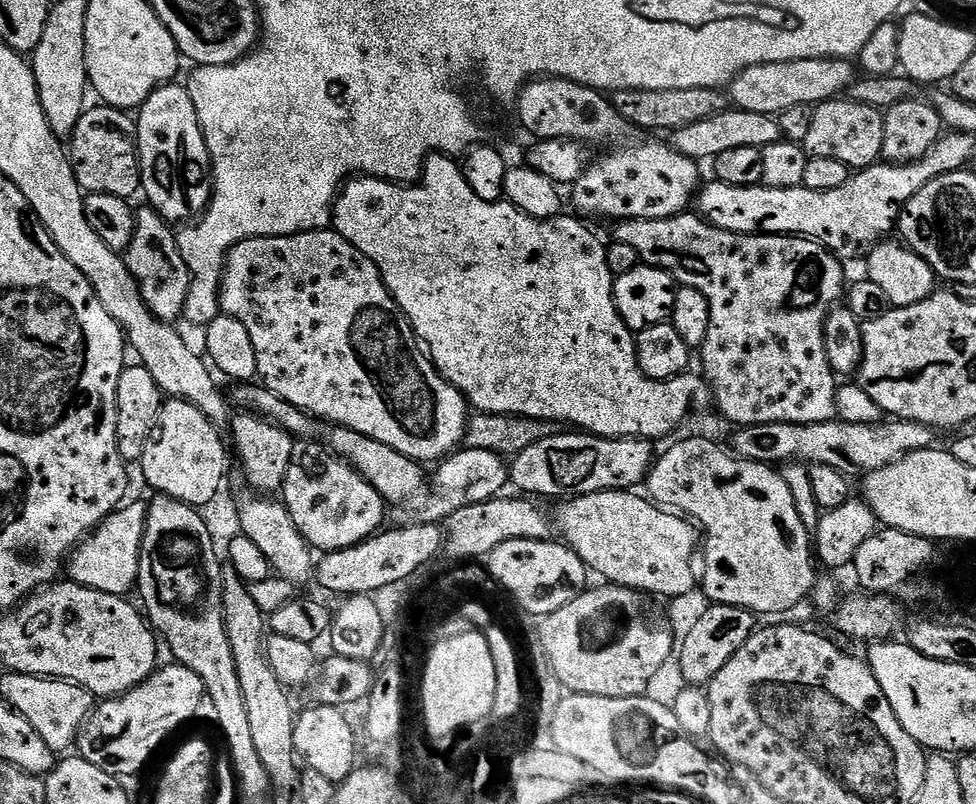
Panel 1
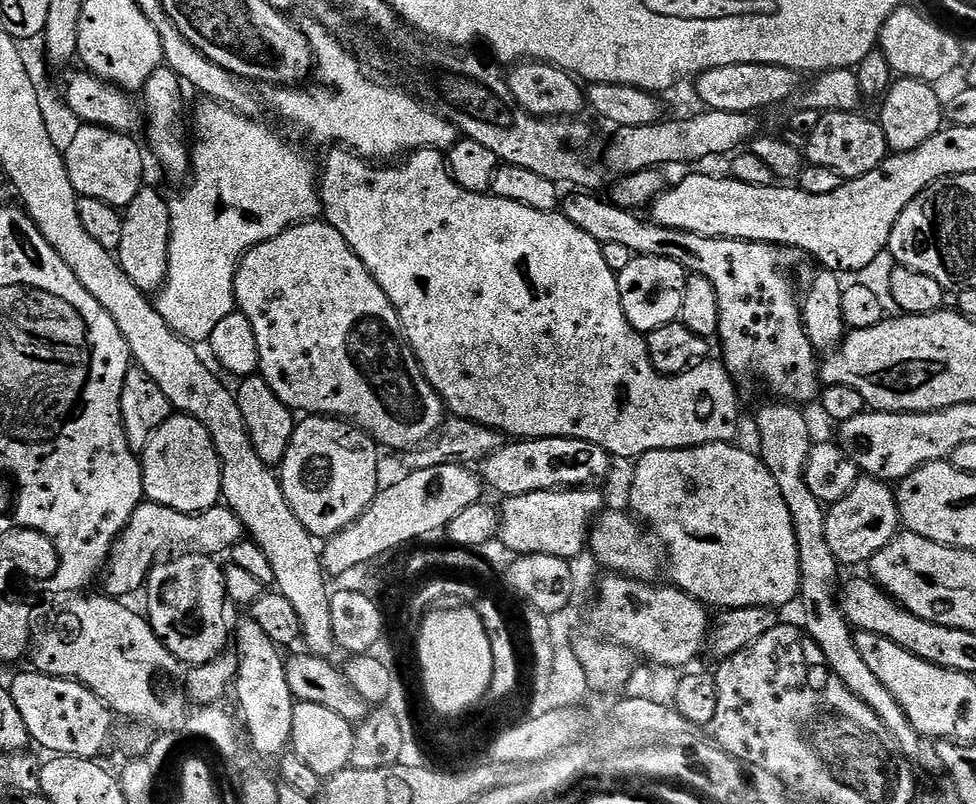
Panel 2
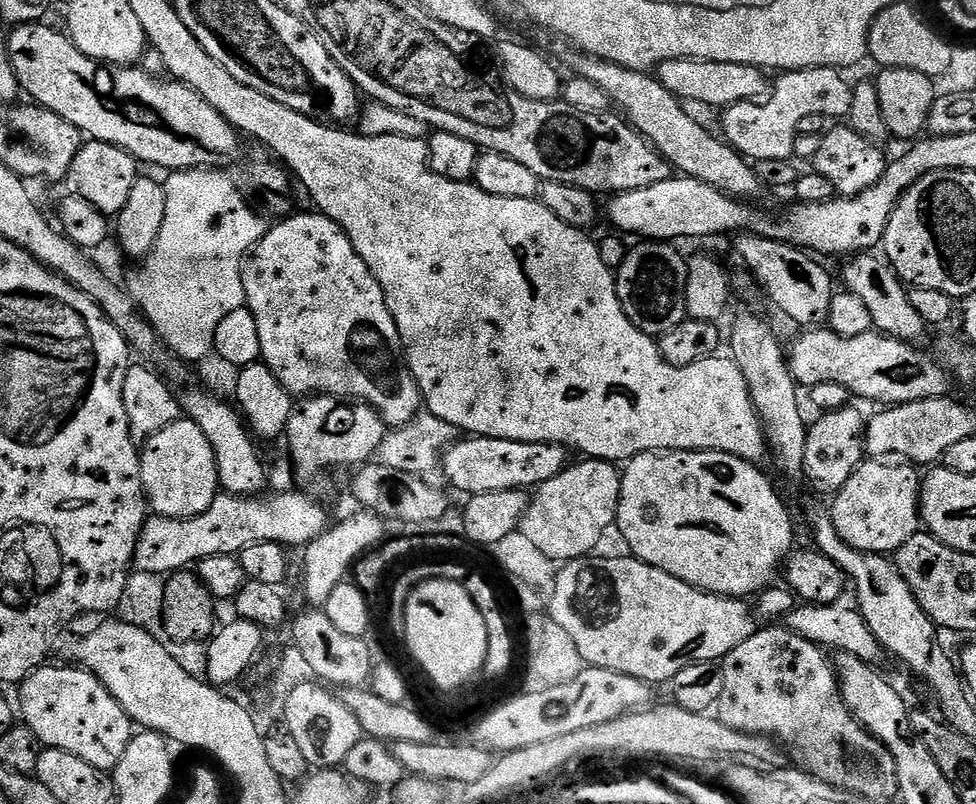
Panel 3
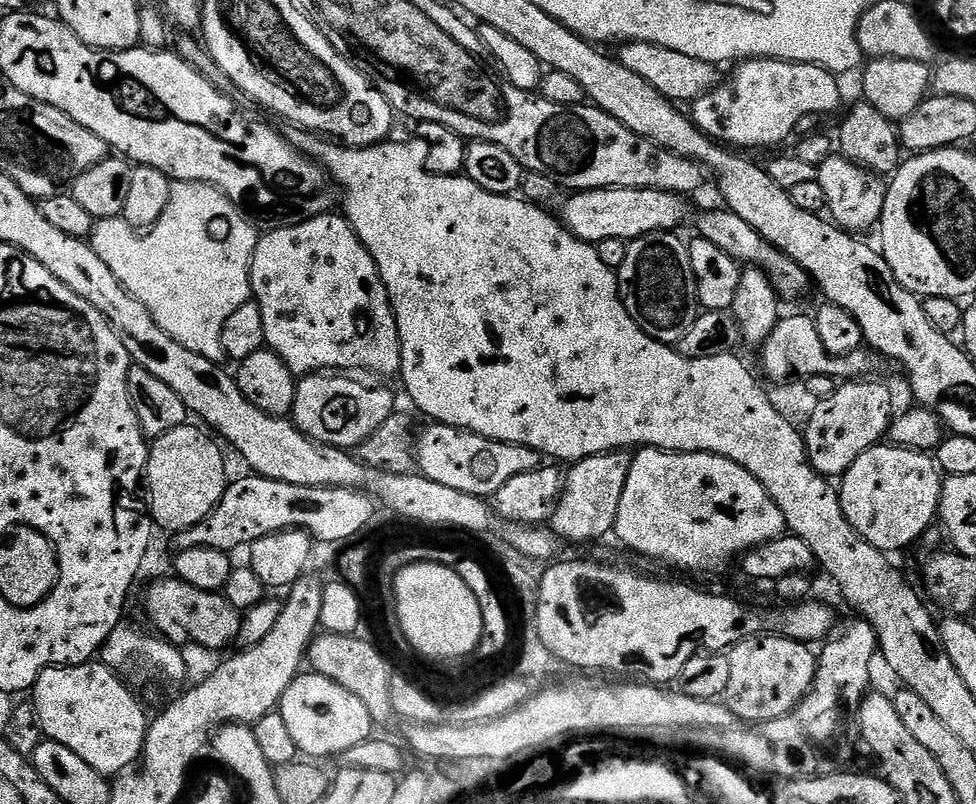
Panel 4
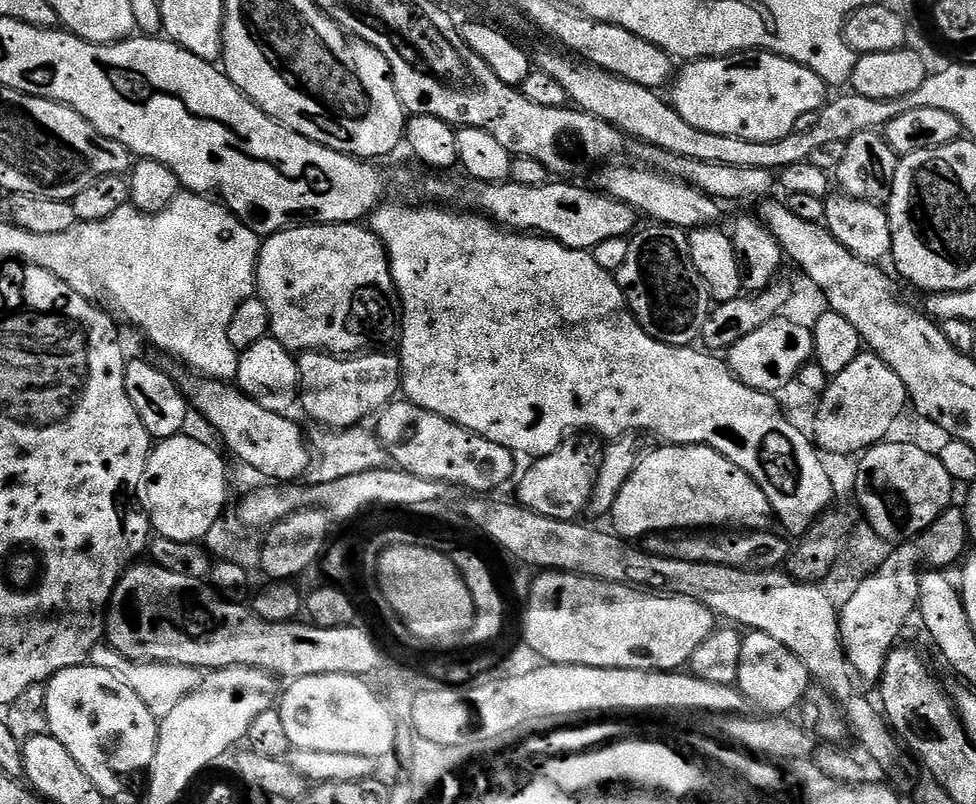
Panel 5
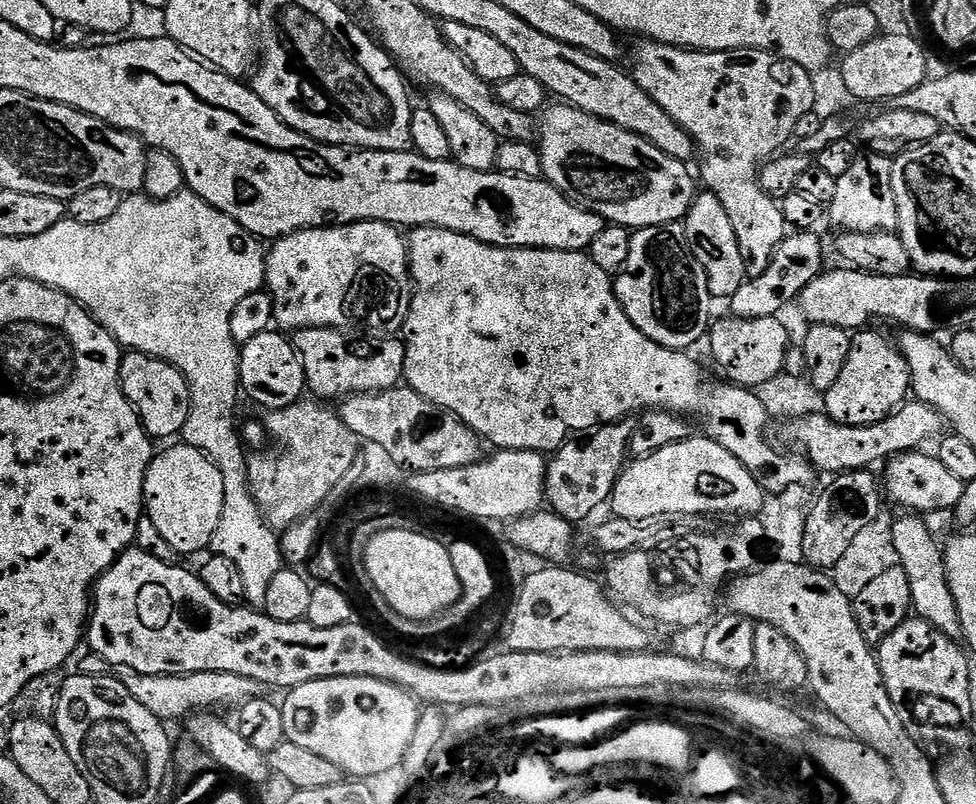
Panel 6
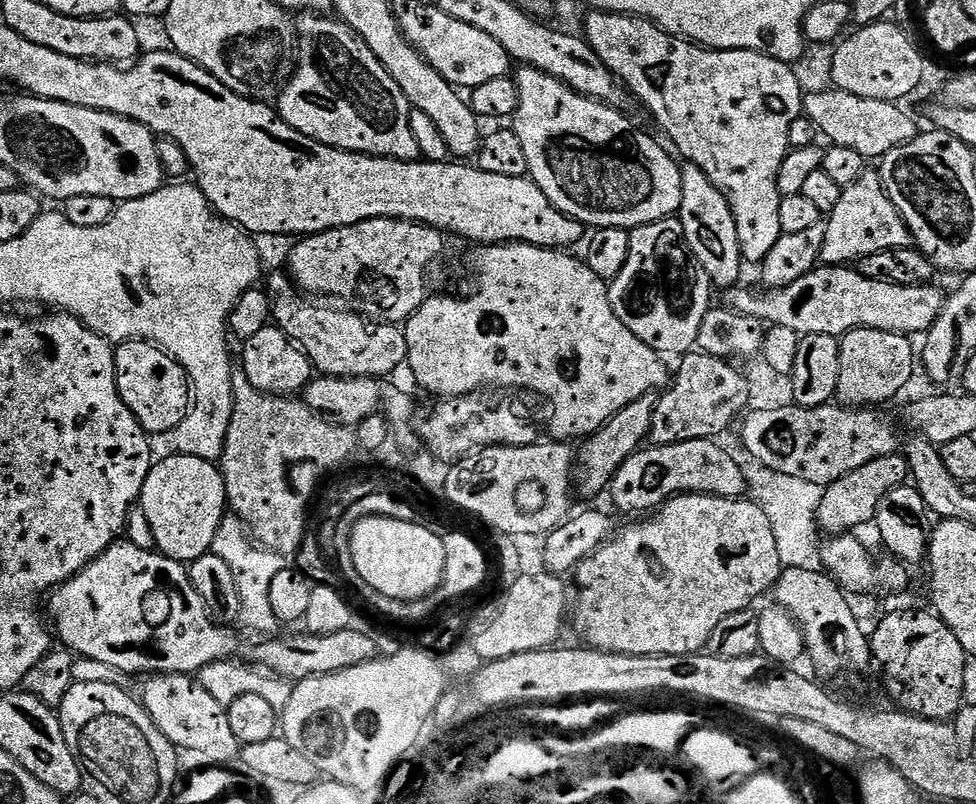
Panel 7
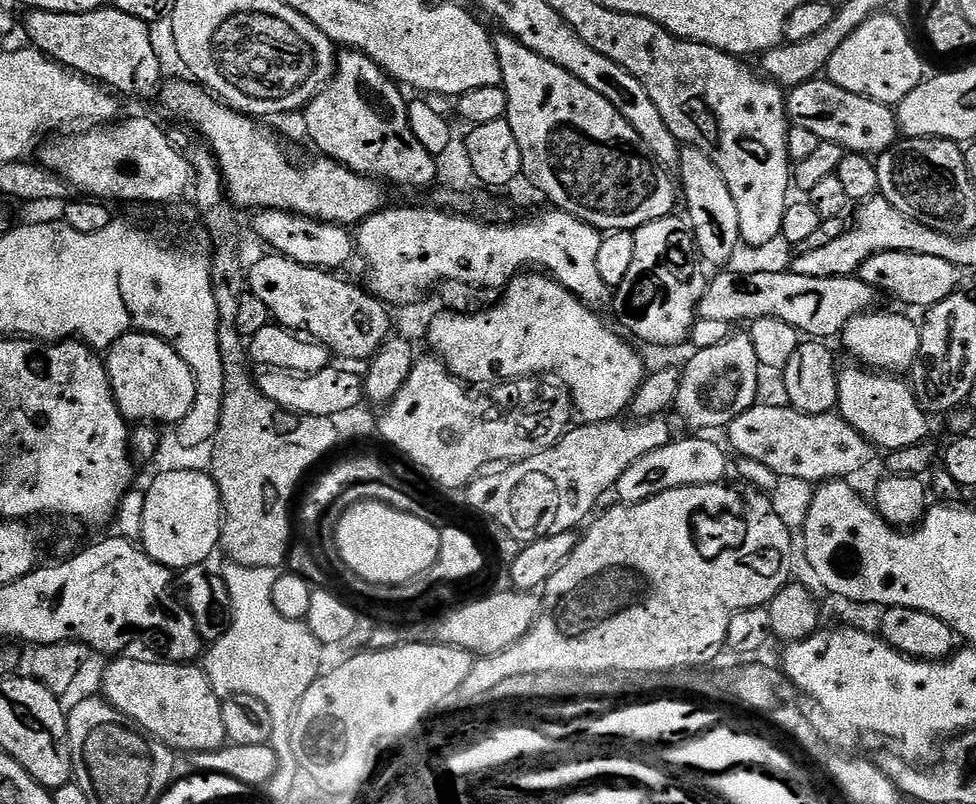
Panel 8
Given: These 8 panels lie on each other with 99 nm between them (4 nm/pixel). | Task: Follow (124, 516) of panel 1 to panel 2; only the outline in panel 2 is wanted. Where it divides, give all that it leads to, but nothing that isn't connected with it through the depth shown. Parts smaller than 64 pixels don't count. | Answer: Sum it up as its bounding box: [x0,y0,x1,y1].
[102,502,245,598]

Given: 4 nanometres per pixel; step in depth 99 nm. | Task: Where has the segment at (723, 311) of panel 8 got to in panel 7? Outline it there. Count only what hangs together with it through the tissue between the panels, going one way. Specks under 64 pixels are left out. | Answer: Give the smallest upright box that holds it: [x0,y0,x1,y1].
[730,266,945,338]

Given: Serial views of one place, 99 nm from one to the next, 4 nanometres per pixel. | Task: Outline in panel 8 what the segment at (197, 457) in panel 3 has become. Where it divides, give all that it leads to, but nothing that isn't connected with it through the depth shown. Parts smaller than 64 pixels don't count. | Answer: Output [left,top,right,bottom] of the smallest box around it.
[141,468,222,570]

